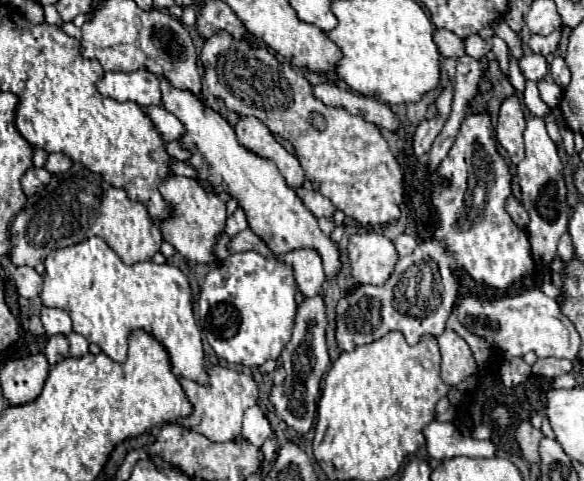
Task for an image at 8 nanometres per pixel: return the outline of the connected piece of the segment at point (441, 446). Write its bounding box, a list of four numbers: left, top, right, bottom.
[423,421,497,459]

